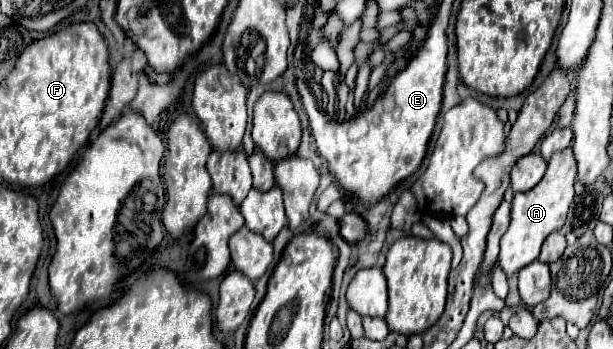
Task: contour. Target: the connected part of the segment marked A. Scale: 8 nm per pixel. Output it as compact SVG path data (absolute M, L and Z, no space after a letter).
M564 149L562 153L556 153L550 159L546 175L534 189L530 189L528 193L514 195L510 225L508 225L508 231L502 235L500 257L498 257L498 265L506 277L510 277L512 273L518 273L522 267L536 261L540 255L542 241L552 231L558 231L564 225L568 207L574 199L574 179L576 179L574 155L572 155L572 149Z

